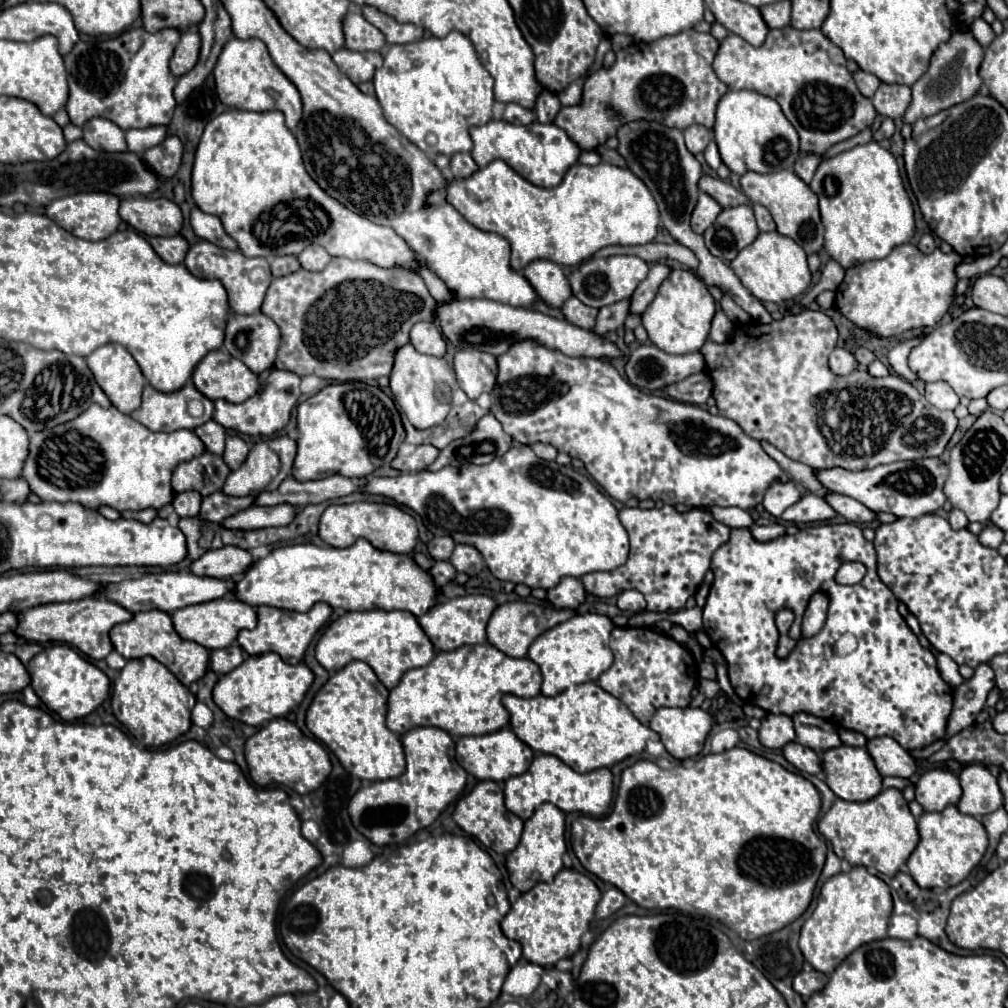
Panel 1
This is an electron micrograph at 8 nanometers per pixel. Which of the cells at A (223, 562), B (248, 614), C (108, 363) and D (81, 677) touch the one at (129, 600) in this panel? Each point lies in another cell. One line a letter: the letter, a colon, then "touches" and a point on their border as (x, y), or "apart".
A: touches (211, 577)
B: touches (200, 603)
C: apart
D: apart

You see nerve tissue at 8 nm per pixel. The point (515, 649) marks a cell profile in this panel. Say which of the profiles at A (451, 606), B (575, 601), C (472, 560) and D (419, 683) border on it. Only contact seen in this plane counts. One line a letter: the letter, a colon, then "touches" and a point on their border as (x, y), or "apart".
A: touches (488, 622)
B: touches (561, 607)
C: apart
D: touches (505, 653)

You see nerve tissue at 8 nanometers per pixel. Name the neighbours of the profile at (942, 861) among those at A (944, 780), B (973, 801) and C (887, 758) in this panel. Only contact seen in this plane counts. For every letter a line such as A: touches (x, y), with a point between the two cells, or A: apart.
A: touches (942, 810)
B: touches (967, 813)
C: apart

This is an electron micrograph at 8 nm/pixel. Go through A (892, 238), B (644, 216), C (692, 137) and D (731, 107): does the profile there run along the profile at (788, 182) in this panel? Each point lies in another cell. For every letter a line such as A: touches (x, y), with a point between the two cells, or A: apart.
A: touches (819, 214)
B: apart
C: apart
D: touches (764, 173)

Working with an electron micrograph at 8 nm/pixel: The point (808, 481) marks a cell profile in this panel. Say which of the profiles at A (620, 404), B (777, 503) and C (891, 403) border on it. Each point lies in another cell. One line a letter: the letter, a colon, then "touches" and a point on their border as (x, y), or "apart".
A: touches (774, 460)
B: touches (797, 484)
C: touches (787, 455)

